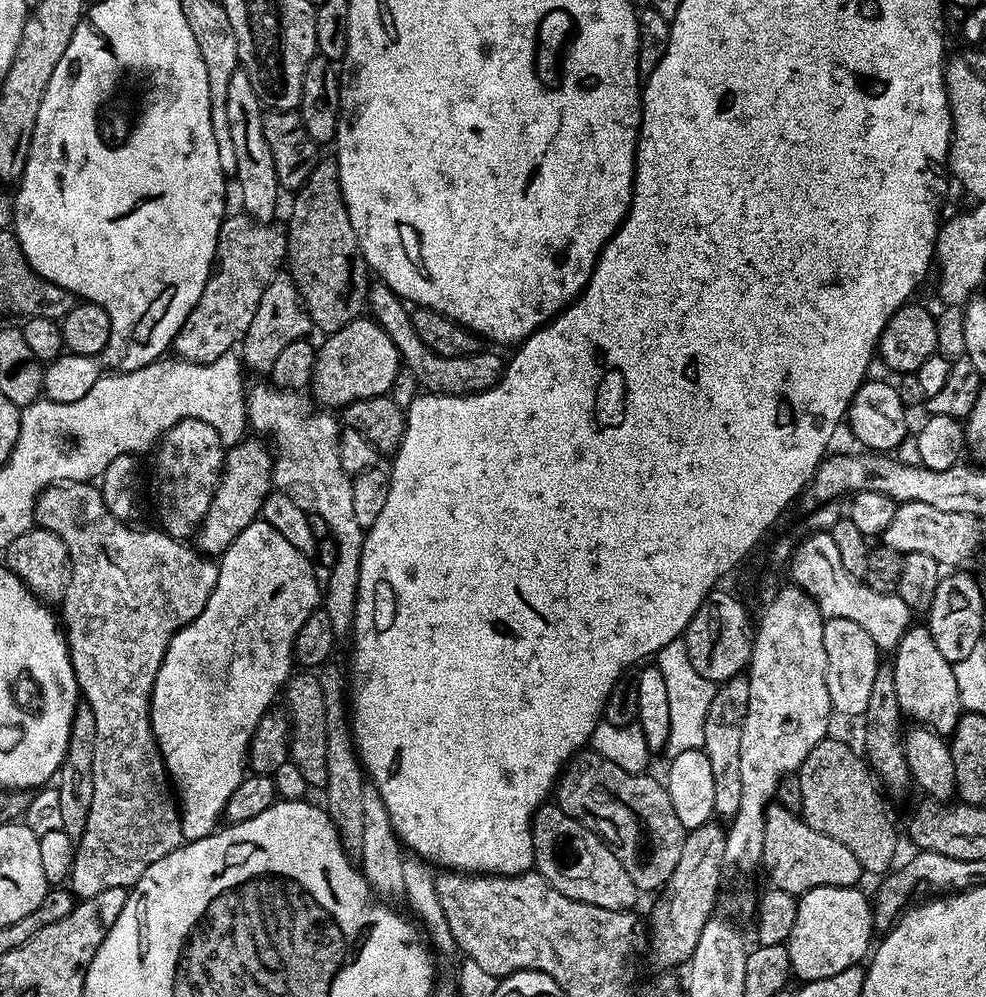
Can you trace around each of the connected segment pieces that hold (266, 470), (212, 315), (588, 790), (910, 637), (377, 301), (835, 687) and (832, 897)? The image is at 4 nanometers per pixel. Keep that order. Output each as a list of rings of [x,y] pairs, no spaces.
[[[250,436],[234,447],[227,449],[224,459],[224,470],[216,487],[210,510],[198,529],[199,551],[209,558],[223,556],[225,550],[233,544],[234,538],[253,523],[263,511],[269,490],[273,489],[274,456],[257,437]]]
[[[247,214],[239,215],[229,215],[222,222],[212,274],[196,308],[190,310],[182,330],[178,330],[174,352],[181,360],[209,364],[233,351],[247,336],[266,286],[270,286],[272,279],[285,267],[288,255],[285,229],[275,228],[272,222],[253,220]]]
[[[584,750],[565,767],[554,792],[555,803],[569,816],[590,829],[600,824],[599,835],[612,849],[618,862],[622,862],[626,874],[630,874],[641,893],[652,892],[655,888],[663,889],[667,885],[674,874],[674,866],[678,866],[678,858],[682,858],[682,842],[686,835],[682,822],[678,822],[678,814],[674,814],[674,802],[670,802],[667,787],[650,775],[628,773],[596,751]]]
[[[913,626],[900,639],[900,645],[894,650],[896,660],[891,661],[892,673],[894,674],[894,690],[898,690],[898,702],[900,703],[901,713],[908,716],[917,725],[931,728],[933,732],[950,734],[958,726],[962,709],[958,698],[958,682],[954,678],[952,663],[946,658],[942,658],[942,650],[934,646],[934,638],[926,626]]]
[[[376,282],[369,287],[366,308],[376,323],[386,330],[386,334],[390,334],[401,361],[406,365],[407,371],[409,368],[416,375],[417,382],[422,386],[421,389],[445,396],[468,396],[472,392],[484,392],[487,388],[492,388],[499,382],[500,375],[504,373],[505,361],[500,360],[496,352],[481,350],[475,352],[473,356],[446,358],[430,350],[430,346],[426,346],[422,338],[418,338],[405,301],[401,300],[394,290],[390,290],[388,284]]]
[[[834,618],[824,625],[824,645],[826,646],[826,686],[830,690],[830,702],[837,713],[844,716],[863,717],[870,702],[870,689],[882,663],[881,649],[876,647],[874,638],[846,618]]]
[[[818,886],[797,899],[798,915],[786,945],[797,981],[830,978],[830,974],[860,964],[869,955],[874,944],[874,908],[860,891],[859,887]]]

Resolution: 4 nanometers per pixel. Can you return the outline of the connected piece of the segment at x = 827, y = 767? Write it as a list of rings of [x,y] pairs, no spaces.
[[[832,739],[818,742],[800,767],[802,819],[814,830],[825,832],[830,838],[842,842],[842,846],[847,846],[865,873],[887,873],[896,856],[896,828],[880,797],[881,789],[865,757],[850,745]]]

